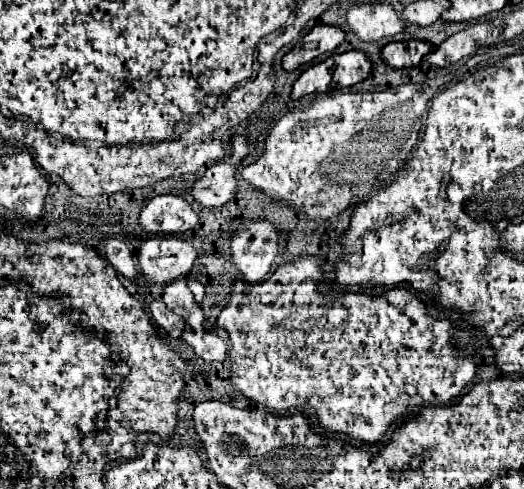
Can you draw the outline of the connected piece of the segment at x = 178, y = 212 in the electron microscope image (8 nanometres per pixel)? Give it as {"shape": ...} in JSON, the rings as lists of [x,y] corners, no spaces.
{"shape":[[[155,196],[139,216],[141,226],[151,234],[181,234],[197,224],[199,216],[181,196]]]}

